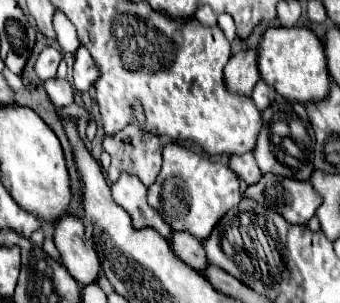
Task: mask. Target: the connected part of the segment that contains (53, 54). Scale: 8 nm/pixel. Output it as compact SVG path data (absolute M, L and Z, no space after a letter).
M46 47L46 49L40 53L38 61L36 61L36 73L38 73L38 77L40 77L42 81L56 77L56 69L58 69L60 59L62 59L60 51L56 51L56 49L52 49L52 47Z

